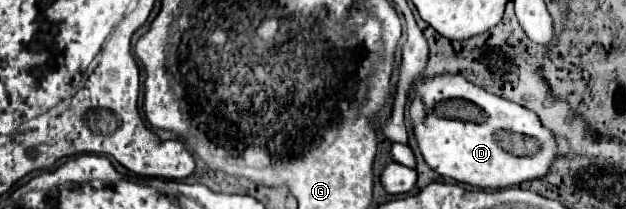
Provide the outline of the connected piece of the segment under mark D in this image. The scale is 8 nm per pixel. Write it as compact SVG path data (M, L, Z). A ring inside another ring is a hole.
M438 74L420 78L412 86L410 126L426 164L440 176L476 188L508 188L544 176L556 158L554 134L544 128L534 112L498 98L468 82L462 74ZM448 100L472 102L484 112L484 122L444 118L442 104Z

